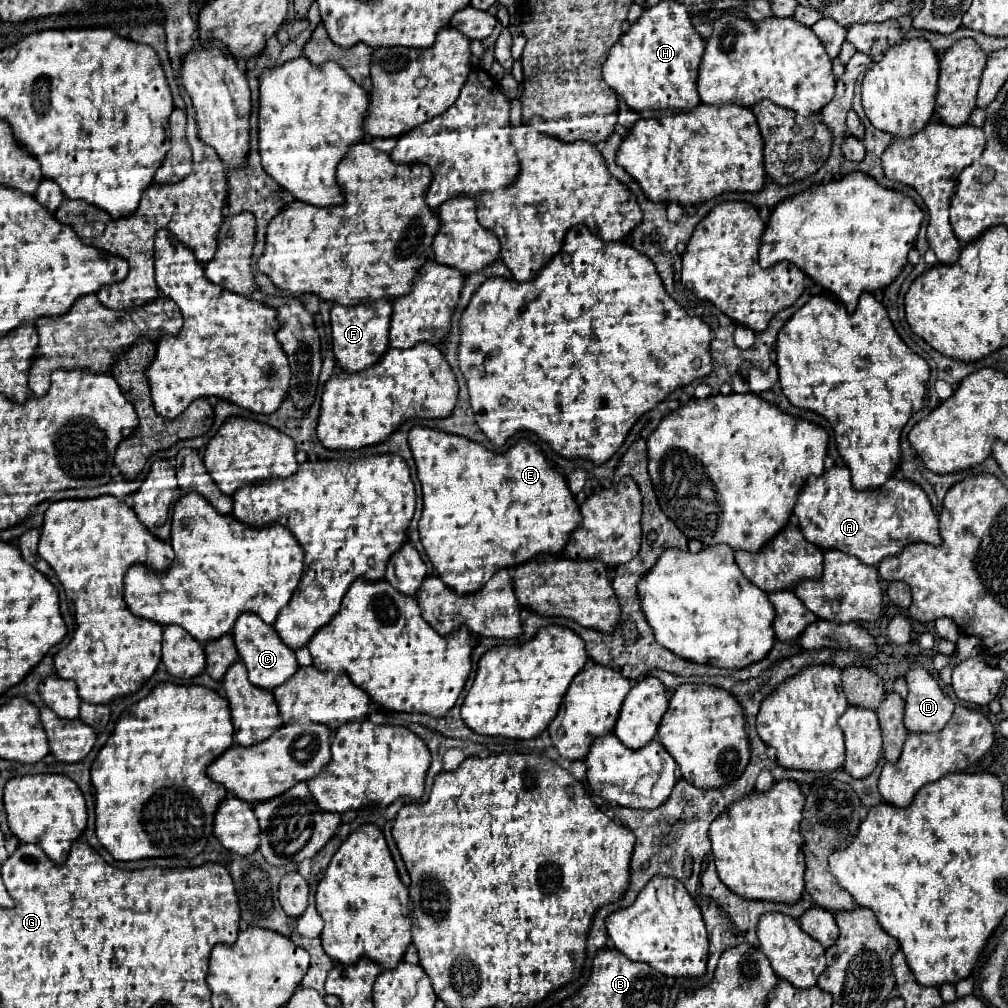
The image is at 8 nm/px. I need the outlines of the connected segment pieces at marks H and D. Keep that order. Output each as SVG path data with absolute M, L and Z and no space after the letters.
M661 1L643 9L641 17L613 45L603 63L603 79L631 109L639 111L641 118L689 111L699 105L695 81L703 51L705 41L693 29L687 7L679 1Z
M911 665L905 681L909 689L905 699L905 727L909 731L941 731L951 719L953 699L923 665Z

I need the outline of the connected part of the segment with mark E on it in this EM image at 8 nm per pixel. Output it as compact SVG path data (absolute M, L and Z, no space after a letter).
M417 425L409 431L409 447L423 487L423 513L419 519L421 543L439 577L457 593L481 589L495 569L521 565L539 553L559 555L569 533L581 523L581 511L567 479L557 473L541 449L529 439L519 439L517 445L505 453L495 453L467 437Z

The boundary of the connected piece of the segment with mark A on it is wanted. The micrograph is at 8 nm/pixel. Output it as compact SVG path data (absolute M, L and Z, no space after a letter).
M831 467L821 477L807 477L805 485L799 489L799 497L793 509L797 523L805 535L805 539L821 549L839 549L843 553L849 553L857 557L865 565L877 565L883 557L897 555L905 545L927 541L927 543L941 543L939 531L937 531L937 513L931 507L931 501L927 493L909 479L897 479L889 477L885 485L877 489L863 489L857 491L851 485L851 473L847 467Z

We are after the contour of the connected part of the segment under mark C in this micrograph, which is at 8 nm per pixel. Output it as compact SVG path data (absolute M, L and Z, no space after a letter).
M241 613L241 617L235 621L235 627L233 627L233 639L239 651L239 657L249 671L249 681L257 687L273 689L285 683L299 667L295 653L287 645L283 645L275 629L271 625L265 625L265 621L261 621L261 617L257 617L255 613Z

